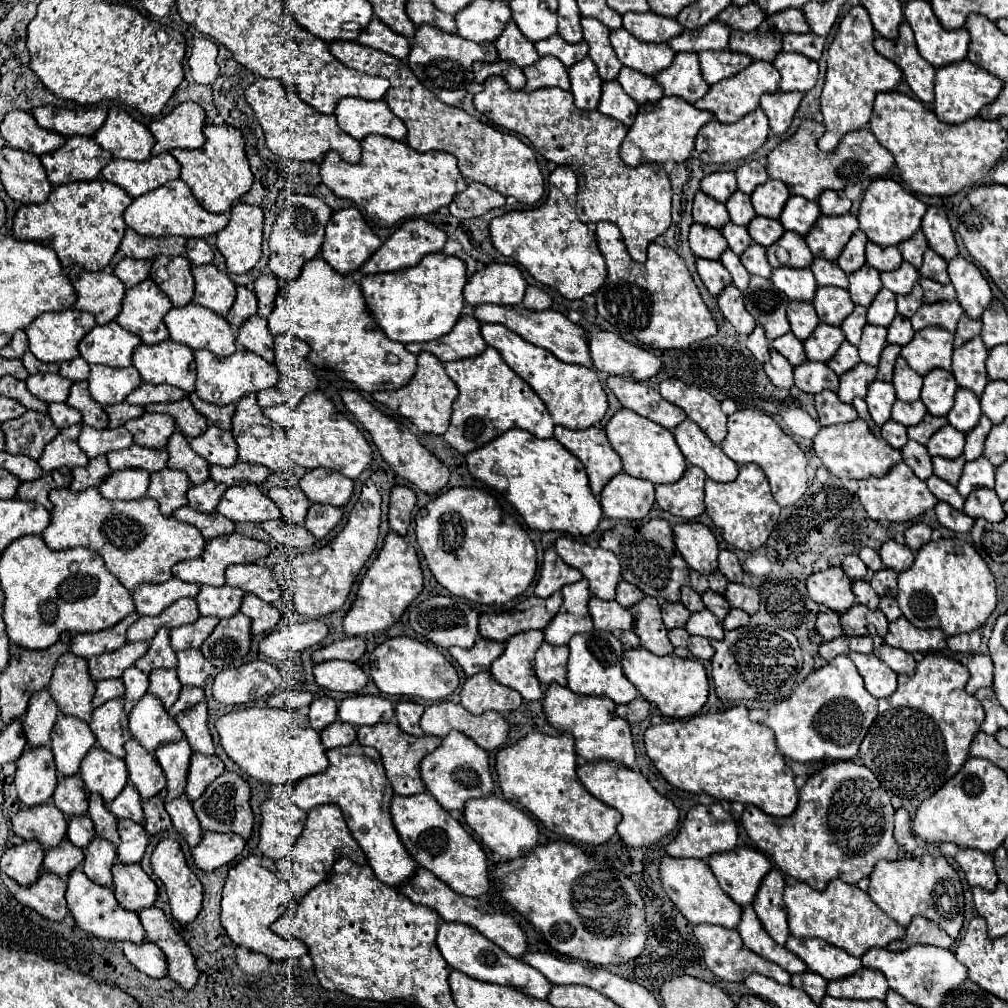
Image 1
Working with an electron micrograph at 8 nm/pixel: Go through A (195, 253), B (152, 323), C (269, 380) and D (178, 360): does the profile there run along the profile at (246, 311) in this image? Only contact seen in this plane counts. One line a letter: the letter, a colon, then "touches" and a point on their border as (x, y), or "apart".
A: apart
B: apart
C: apart
D: apart

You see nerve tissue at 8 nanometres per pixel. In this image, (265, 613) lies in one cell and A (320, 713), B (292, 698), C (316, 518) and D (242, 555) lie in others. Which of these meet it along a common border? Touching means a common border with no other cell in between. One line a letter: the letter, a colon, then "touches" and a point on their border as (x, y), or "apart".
A: apart
B: apart
C: apart
D: apart

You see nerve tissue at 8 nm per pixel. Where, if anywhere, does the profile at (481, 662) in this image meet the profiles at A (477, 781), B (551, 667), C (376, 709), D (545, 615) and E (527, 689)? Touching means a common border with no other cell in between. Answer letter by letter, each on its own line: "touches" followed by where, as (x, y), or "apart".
A: apart
B: apart
C: apart
D: touches (492, 639)
E: touches (498, 656)

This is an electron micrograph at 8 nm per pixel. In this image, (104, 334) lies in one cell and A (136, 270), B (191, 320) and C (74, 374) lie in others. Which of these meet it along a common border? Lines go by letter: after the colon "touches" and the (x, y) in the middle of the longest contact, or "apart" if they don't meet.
A: apart
B: apart
C: touches (84, 359)

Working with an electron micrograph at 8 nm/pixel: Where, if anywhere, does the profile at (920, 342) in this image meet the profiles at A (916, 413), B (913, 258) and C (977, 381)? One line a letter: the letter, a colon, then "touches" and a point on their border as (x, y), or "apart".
A: apart
B: apart
C: touches (951, 359)

